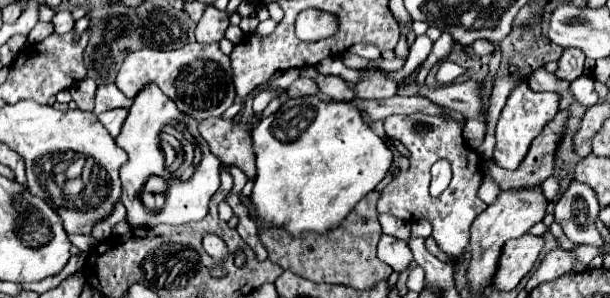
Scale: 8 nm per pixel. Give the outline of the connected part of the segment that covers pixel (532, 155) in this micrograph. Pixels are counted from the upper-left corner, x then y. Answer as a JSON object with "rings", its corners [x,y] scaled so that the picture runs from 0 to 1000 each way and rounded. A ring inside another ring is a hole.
{"rings":[[[918,372],[898,426],[872,473],[869,507],[862,513],[859,540],[852,547],[849,567],[833,574],[826,560],[816,560],[810,540],[800,540],[800,587],[807,607],[823,634],[823,641],[839,641],[839,634],[872,634],[889,614],[889,601],[905,587],[908,567],[908,500],[911,480],[925,440],[925,406],[931,379]]]}

